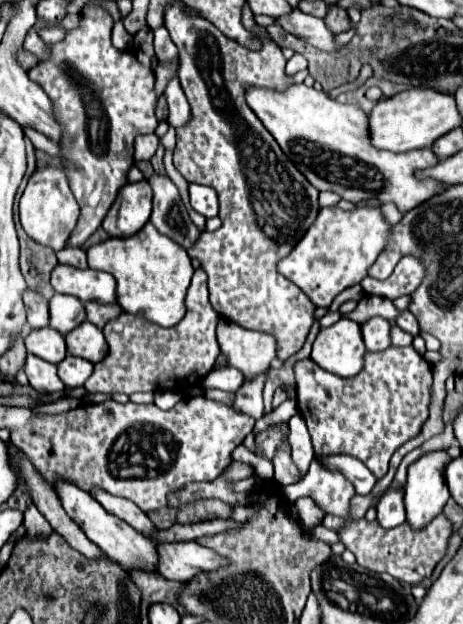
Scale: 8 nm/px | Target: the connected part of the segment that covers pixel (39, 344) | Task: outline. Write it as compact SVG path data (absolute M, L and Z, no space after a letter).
M46 326L46 328L32 330L26 336L26 350L34 356L40 356L42 360L58 364L66 356L66 342L58 330Z

